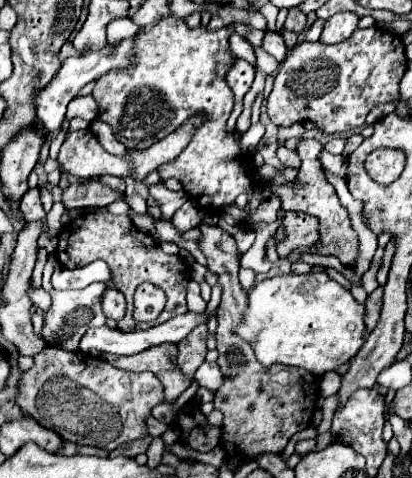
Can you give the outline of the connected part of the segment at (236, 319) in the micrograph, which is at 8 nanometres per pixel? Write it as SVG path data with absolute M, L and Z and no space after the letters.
M197 226L201 238L197 240L199 250L207 256L207 268L219 274L219 284L223 286L223 296L219 304L219 326L215 332L221 372L225 374L225 384L215 392L215 408L223 412L221 426L221 446L227 456L237 462L249 462L261 452L281 454L289 438L311 426L315 402L319 398L319 378L307 370L293 366L263 366L249 342L243 342L233 330L243 322L247 310L247 294L243 292L237 272L239 272L239 250L235 238L221 226Z

